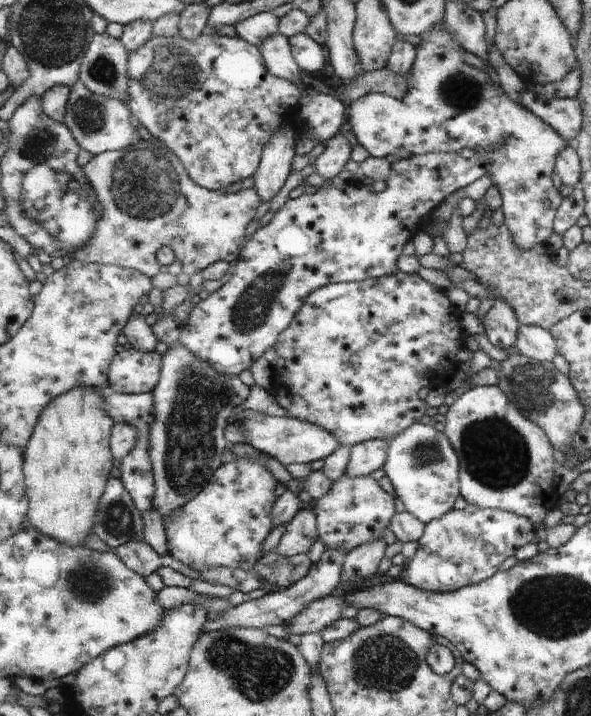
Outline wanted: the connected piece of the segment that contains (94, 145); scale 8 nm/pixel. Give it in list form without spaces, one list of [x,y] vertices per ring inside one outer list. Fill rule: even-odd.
[[[81,79],[71,89],[64,123],[71,129],[82,148],[93,157],[107,151],[123,151],[139,142],[136,126],[131,124],[132,112],[129,103],[123,99],[113,99],[94,93]]]

